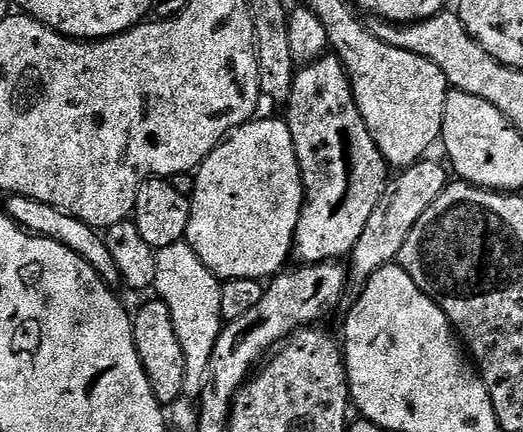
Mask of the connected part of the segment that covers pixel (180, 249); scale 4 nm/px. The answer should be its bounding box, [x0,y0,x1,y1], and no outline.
[154,242,220,389]

